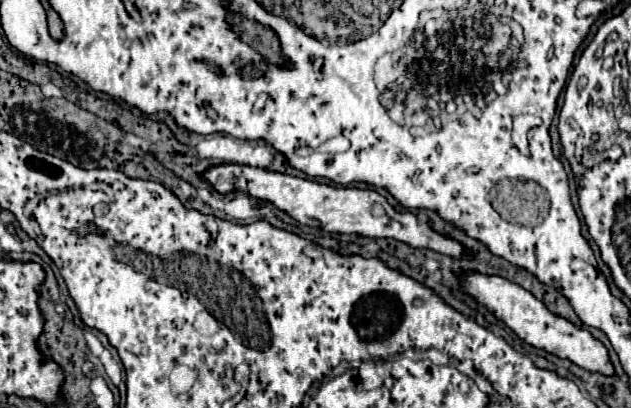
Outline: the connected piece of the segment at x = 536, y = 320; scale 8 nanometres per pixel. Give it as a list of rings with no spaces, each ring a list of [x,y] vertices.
[[[465,274],[463,276],[463,290],[477,298],[479,304],[487,306],[497,318],[501,318],[521,340],[527,344],[541,348],[549,354],[555,354],[559,358],[571,360],[573,364],[589,370],[589,372],[599,372],[605,376],[613,376],[613,364],[609,358],[607,348],[603,342],[599,342],[589,330],[575,326],[567,318],[561,318],[553,312],[547,310],[547,306],[537,300],[531,292],[521,288],[519,284],[513,284],[505,278],[499,276],[483,276],[483,274]]]

